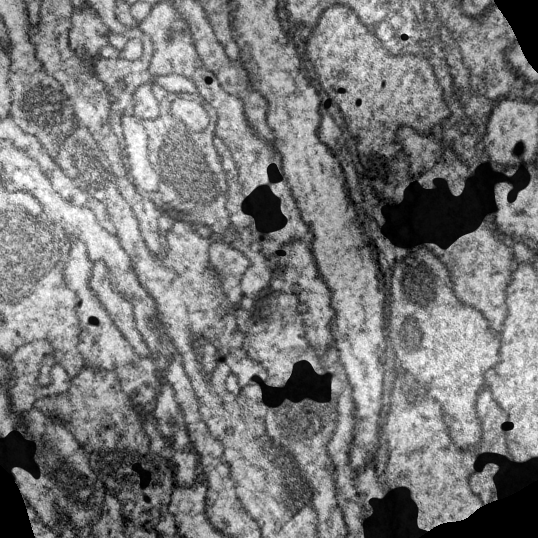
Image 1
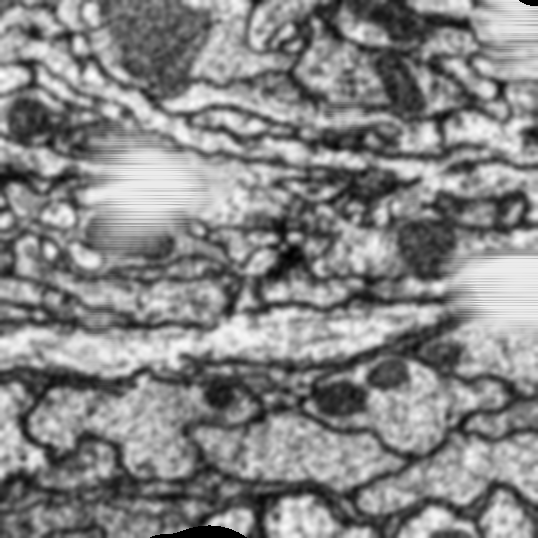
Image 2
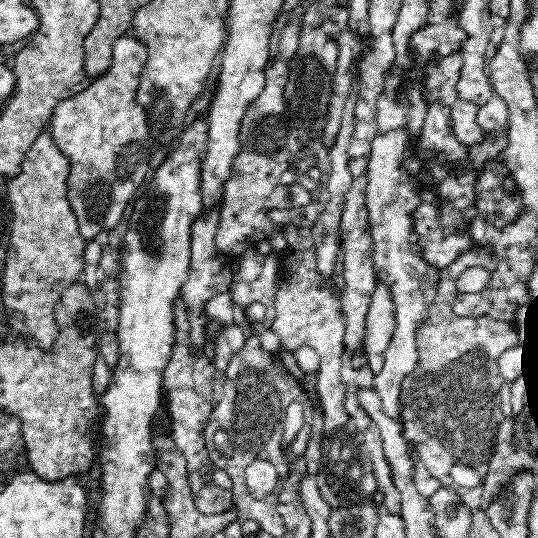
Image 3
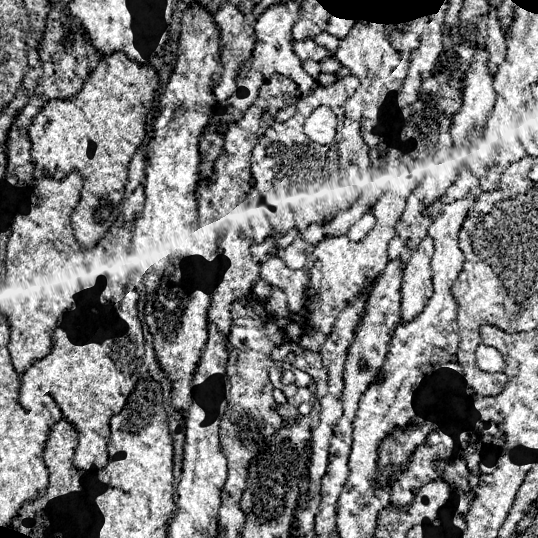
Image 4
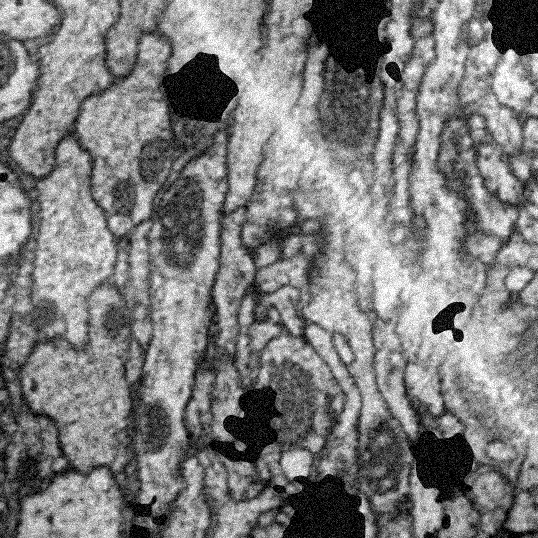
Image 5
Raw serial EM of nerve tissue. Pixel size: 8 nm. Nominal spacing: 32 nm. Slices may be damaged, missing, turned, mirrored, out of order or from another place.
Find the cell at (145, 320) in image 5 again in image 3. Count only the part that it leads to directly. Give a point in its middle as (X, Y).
(108, 346)

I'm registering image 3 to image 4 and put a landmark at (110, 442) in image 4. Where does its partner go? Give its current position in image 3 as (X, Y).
(143, 76)

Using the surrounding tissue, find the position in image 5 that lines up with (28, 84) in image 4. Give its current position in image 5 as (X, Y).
(5, 414)

